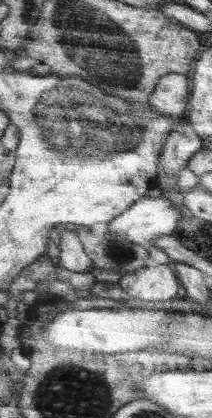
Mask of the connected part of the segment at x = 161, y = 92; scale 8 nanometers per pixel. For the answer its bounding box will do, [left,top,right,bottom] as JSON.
[149,73,191,119]

